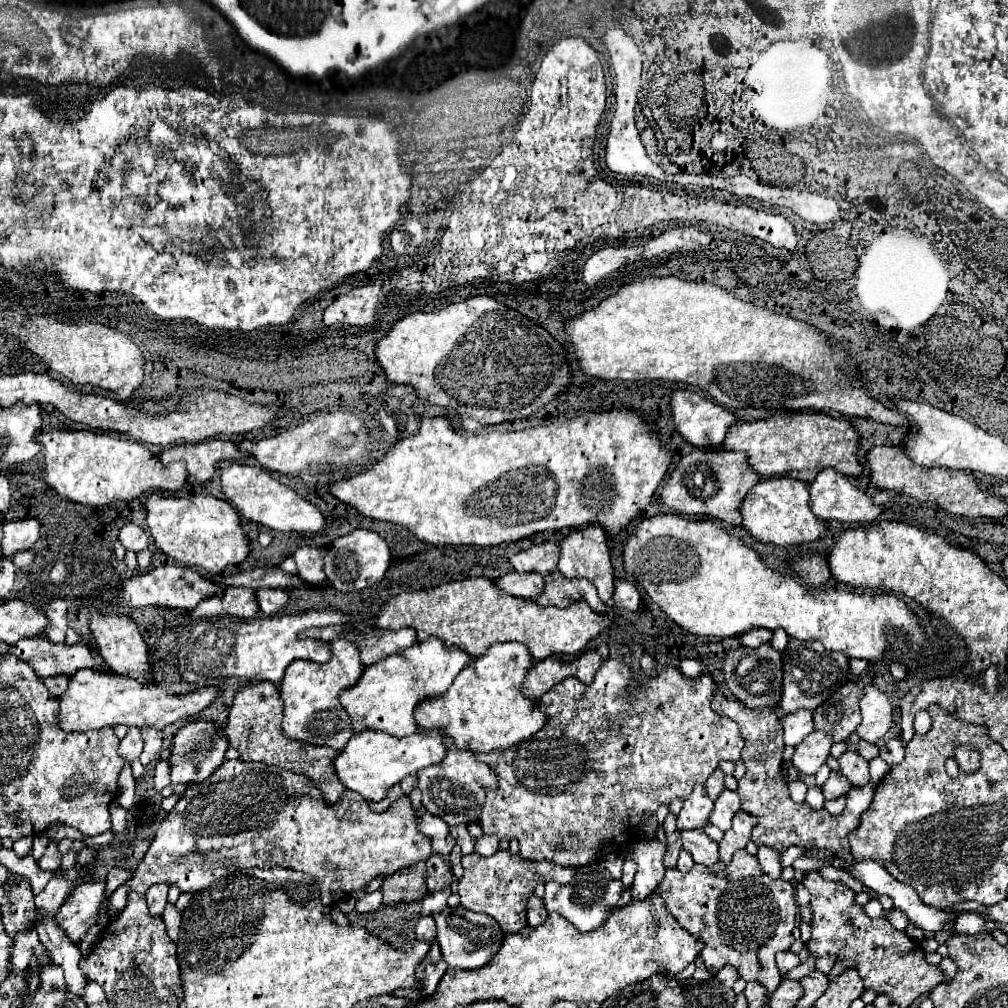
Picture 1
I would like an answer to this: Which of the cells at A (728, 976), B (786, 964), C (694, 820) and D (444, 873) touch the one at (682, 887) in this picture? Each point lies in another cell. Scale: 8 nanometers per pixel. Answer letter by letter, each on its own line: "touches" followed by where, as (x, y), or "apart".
A: touches (730, 965)
B: touches (776, 964)
C: apart
D: apart

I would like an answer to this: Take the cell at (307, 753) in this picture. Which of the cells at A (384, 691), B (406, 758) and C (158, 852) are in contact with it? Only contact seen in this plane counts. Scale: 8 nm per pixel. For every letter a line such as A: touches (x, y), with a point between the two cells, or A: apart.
A: apart
B: touches (335, 772)
C: touches (299, 774)

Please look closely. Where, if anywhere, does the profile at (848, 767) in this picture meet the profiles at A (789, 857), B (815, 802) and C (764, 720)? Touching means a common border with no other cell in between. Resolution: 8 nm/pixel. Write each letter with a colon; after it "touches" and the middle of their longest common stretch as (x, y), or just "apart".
A: apart
B: apart
C: touches (861, 786)

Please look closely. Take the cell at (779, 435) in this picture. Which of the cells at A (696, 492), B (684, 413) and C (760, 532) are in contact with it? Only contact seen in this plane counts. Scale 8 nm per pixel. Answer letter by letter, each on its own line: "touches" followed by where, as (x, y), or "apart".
A: touches (746, 459)
B: touches (728, 432)
C: touches (784, 476)

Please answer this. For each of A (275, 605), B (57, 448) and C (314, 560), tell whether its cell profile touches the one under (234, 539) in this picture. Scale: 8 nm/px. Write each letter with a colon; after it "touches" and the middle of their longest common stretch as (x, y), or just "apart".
A: apart
B: touches (154, 490)
C: apart

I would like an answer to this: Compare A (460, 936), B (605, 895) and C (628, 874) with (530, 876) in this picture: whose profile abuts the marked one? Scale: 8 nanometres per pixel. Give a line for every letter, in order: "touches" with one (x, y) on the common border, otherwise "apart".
A: touches (485, 914)
B: touches (562, 884)
C: apart

